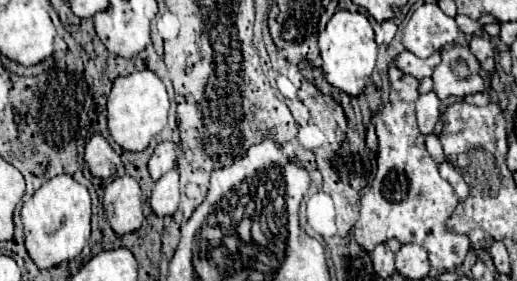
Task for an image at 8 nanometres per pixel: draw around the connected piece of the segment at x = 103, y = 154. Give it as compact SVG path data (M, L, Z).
M94 134L88 140L84 160L88 164L90 174L96 178L102 178L102 180L116 176L116 170L122 164L120 156L114 152L114 148L100 134Z

